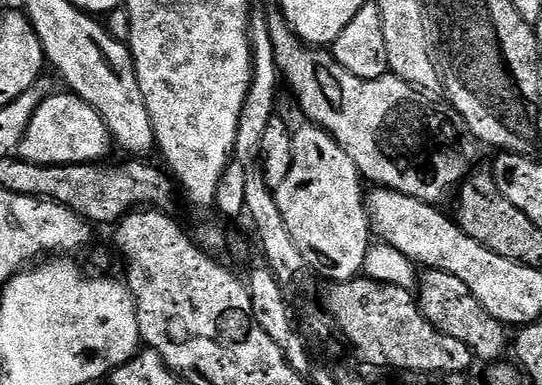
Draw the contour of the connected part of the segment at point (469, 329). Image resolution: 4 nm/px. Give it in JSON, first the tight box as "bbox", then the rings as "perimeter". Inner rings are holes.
{"bbox":[417,270,509,363],"perimeter":[[[424,270],[417,281],[417,302],[422,315],[435,329],[465,342],[478,360],[492,363],[504,358],[505,347],[509,345],[506,326],[493,318],[457,277],[444,271]]]}

